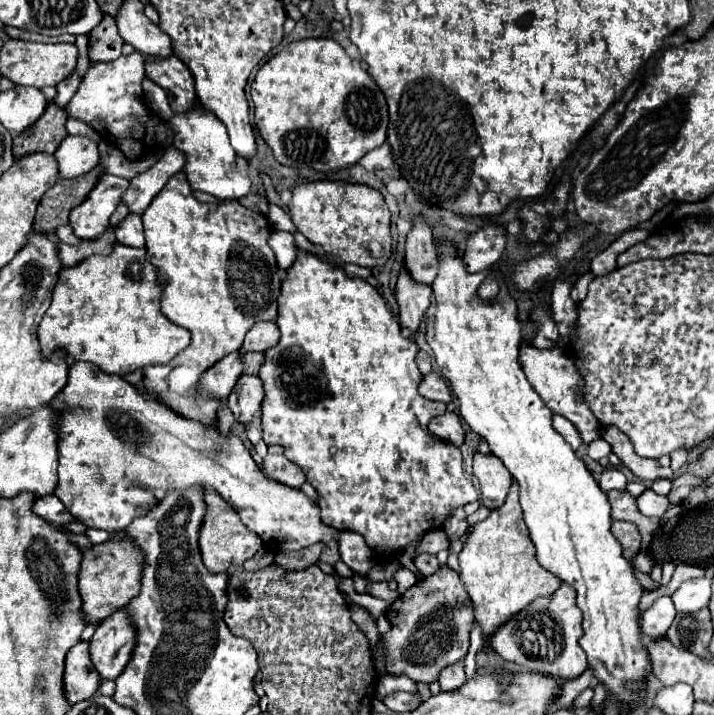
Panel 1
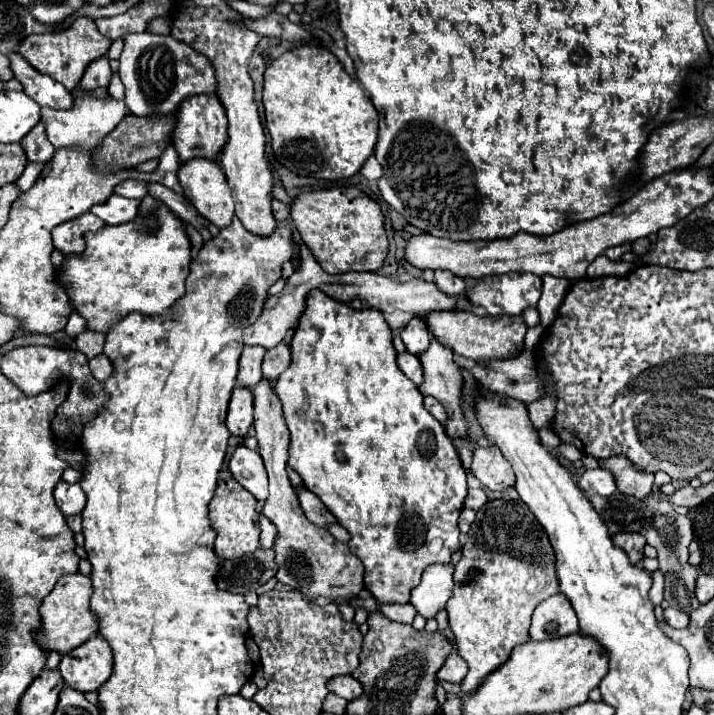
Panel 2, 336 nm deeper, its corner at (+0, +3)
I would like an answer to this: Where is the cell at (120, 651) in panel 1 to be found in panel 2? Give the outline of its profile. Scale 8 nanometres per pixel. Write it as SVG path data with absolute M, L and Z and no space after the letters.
M95 635L83 645L65 653L59 665L65 683L77 691L97 691L113 671L113 655L109 643Z

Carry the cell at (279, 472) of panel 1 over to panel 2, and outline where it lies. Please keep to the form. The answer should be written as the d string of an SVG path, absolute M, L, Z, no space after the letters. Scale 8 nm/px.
M239 445L229 461L229 471L249 493L255 495L257 501L267 499L267 471L257 451Z

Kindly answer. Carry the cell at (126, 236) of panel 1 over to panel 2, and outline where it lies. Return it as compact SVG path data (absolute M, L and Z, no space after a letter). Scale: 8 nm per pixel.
M113 193L105 203L91 207L91 213L99 215L107 225L129 223L135 221L139 215L139 199L127 199Z

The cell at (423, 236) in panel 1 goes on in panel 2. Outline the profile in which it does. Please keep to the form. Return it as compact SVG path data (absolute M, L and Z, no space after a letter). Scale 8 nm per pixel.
M415 315L407 323L407 327L401 331L401 339L403 339L403 343L405 343L409 353L419 355L419 351L425 351L429 339L431 339L431 331L429 331L429 325L427 325L425 317Z

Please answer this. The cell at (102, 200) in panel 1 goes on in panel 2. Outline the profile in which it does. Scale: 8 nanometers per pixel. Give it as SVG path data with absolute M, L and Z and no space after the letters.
M91 211L85 215L79 215L71 221L65 221L53 229L53 245L55 249L61 249L63 253L82 253L85 250L83 235L91 229L105 227L103 219L93 215Z

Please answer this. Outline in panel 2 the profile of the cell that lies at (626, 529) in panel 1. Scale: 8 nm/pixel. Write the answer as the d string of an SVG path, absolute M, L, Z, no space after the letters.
M617 533L613 535L613 543L619 545L623 551L627 551L631 563L637 563L643 559L643 547L645 547L645 537L639 533Z

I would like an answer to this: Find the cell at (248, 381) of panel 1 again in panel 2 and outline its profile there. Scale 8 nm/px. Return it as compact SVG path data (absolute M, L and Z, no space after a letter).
M235 387L229 401L227 429L231 431L231 435L245 437L251 423L253 423L253 391Z

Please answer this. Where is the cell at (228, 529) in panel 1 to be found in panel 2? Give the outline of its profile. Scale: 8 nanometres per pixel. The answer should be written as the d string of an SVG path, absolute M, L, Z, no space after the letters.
M235 479L219 481L215 495L209 503L209 519L217 531L215 553L223 559L239 559L245 553L251 553L259 547L259 515L257 515L257 499L243 489Z

